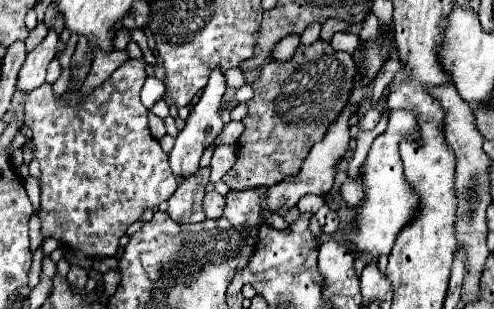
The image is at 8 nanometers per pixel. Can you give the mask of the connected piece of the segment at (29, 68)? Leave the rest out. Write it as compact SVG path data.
M49 31L45 41L39 47L35 47L31 53L27 53L27 59L25 59L25 63L19 71L19 77L17 77L17 91L31 93L33 89L37 89L45 83L47 67L57 53L57 49L55 49L57 41L59 41L57 33Z

